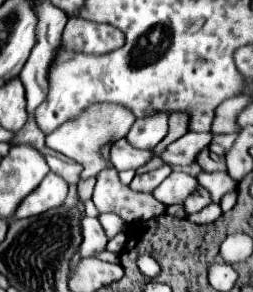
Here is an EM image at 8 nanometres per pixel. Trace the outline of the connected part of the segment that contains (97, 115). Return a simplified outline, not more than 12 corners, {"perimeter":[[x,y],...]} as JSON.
{"perimeter":[[93,104],[45,142],[97,176],[107,140],[125,138],[135,122],[121,104]]}

